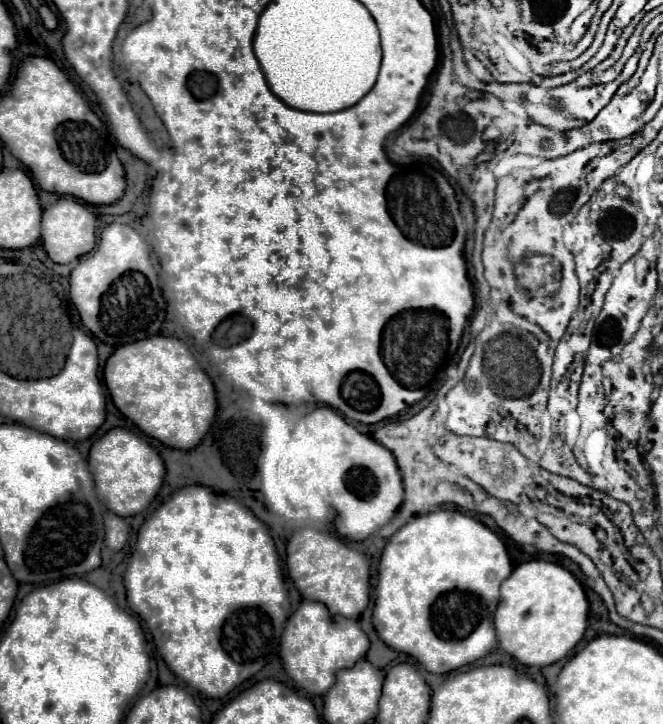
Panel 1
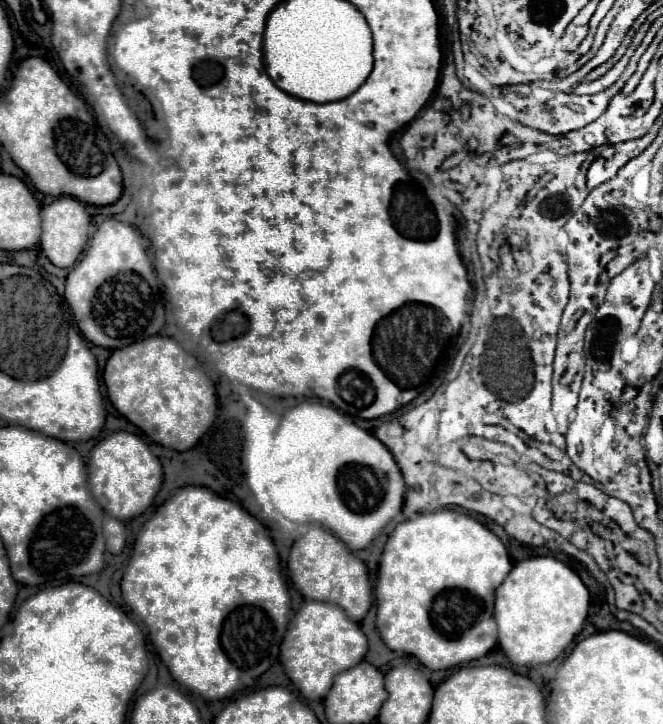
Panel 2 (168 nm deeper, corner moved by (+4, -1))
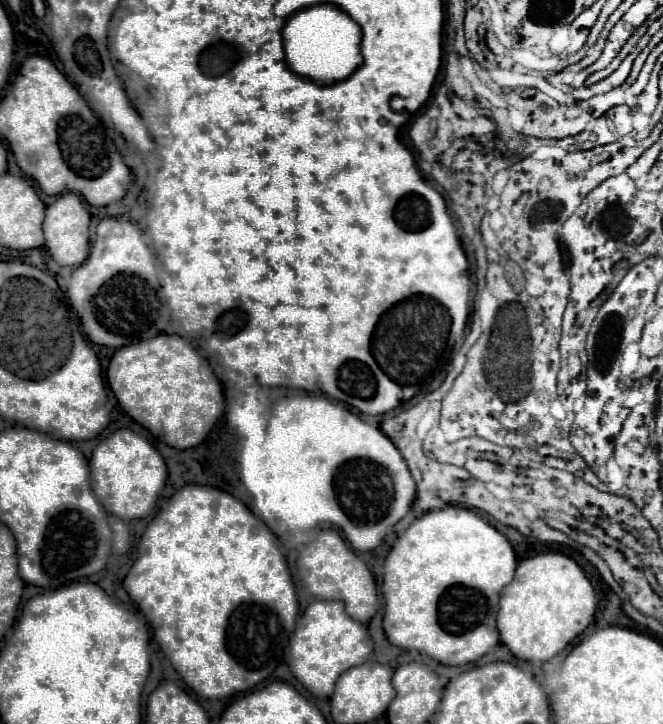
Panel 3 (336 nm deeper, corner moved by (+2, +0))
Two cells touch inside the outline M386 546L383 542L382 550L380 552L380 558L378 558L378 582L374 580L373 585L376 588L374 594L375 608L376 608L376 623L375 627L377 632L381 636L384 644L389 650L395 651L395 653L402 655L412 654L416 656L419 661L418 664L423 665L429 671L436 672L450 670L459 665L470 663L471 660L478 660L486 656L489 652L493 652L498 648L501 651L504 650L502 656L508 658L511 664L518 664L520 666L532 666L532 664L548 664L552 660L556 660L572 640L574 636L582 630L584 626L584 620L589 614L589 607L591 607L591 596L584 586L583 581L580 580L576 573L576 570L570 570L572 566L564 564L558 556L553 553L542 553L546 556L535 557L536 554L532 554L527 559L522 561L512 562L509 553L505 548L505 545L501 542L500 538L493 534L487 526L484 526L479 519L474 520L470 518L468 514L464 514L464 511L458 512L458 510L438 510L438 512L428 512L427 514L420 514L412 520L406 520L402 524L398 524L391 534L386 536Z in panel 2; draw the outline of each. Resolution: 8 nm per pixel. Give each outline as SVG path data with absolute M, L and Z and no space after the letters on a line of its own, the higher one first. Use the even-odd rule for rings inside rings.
M438 510L438 512L420 514L420 516L412 518L412 520L406 520L402 524L398 524L394 531L386 536L385 539L388 539L386 540L386 546L383 542L380 558L378 558L377 562L377 565L380 564L380 568L378 568L378 582L374 580L373 585L376 588L374 592L376 595L375 627L389 650L395 651L399 655L402 655L401 652L412 654L412 656L418 658L419 661L416 661L418 664L423 665L429 671L436 672L437 670L450 670L461 664L470 663L471 660L481 659L489 652L493 652L494 649L498 648L497 624L493 617L495 611L495 592L502 585L502 581L505 580L508 573L511 572L514 562L512 562L505 545L496 534L493 534L479 519L474 520L468 514L464 514L463 510L462 512L458 512L458 510Z
M542 553L546 556L535 557L532 554L527 559L514 562L513 568L502 585L495 592L495 611L493 614L497 624L498 650L504 650L502 656L508 658L511 664L532 666L532 664L548 664L556 660L572 640L582 630L584 620L589 614L591 596L572 566L564 564L553 553Z

